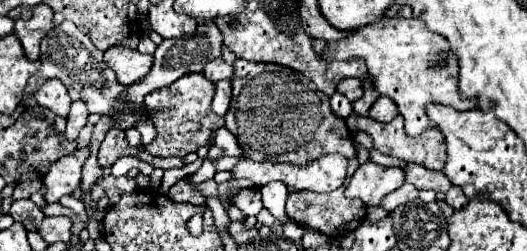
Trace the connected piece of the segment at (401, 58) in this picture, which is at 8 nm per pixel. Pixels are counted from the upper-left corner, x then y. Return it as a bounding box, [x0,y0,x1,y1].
[322,17,476,137]

